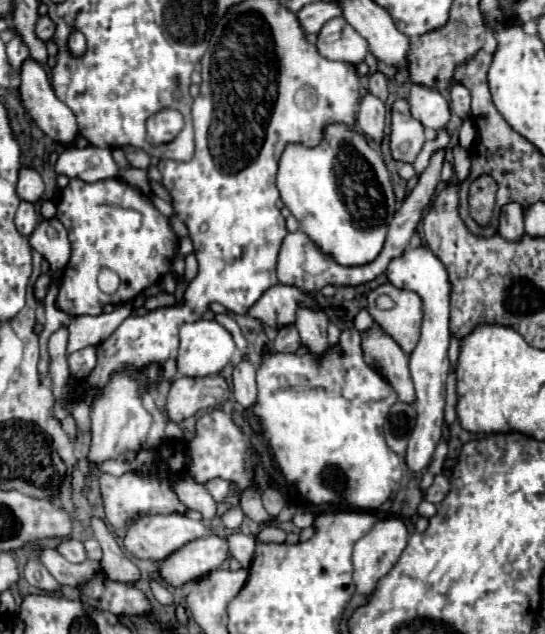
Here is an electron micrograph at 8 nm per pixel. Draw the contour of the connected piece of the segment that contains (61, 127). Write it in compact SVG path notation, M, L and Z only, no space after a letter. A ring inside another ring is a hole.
M28 58L28 60L24 60L24 64L20 68L20 80L22 80L20 82L20 98L22 98L22 104L26 106L28 114L34 118L34 122L38 124L38 128L46 136L50 136L56 144L60 144L60 146L70 144L74 140L74 136L78 134L76 118L74 118L72 110L64 102L60 102L56 98L56 94L52 90L52 84L48 80L48 74L44 72L44 68L36 60Z

